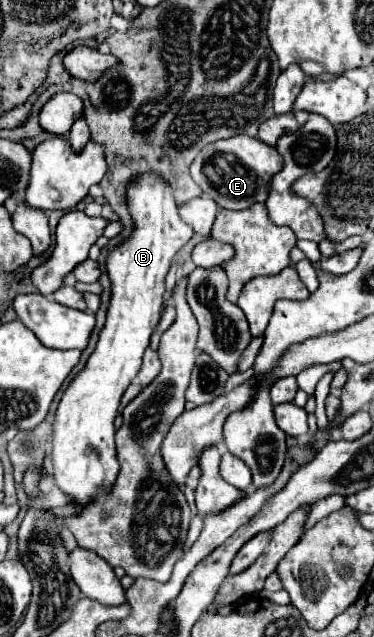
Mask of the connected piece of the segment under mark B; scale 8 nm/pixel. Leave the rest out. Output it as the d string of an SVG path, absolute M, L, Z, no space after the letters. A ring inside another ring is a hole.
M141 173L135 179L131 179L125 185L125 203L129 207L131 219L133 219L133 231L127 241L121 245L109 249L105 267L111 281L111 299L107 307L107 319L99 333L99 341L95 345L95 351L87 359L85 367L73 377L69 387L65 389L55 423L53 423L53 457L51 457L51 475L55 483L73 497L77 505L87 505L95 495L99 487L111 487L111 483L117 477L119 463L115 453L115 417L119 413L119 401L125 389L129 387L131 379L139 373L143 351L149 347L149 337L155 331L163 307L163 295L165 295L165 277L169 273L171 261L175 253L191 239L193 229L179 219L177 203L173 197L173 189L167 183L165 177L157 173Z

